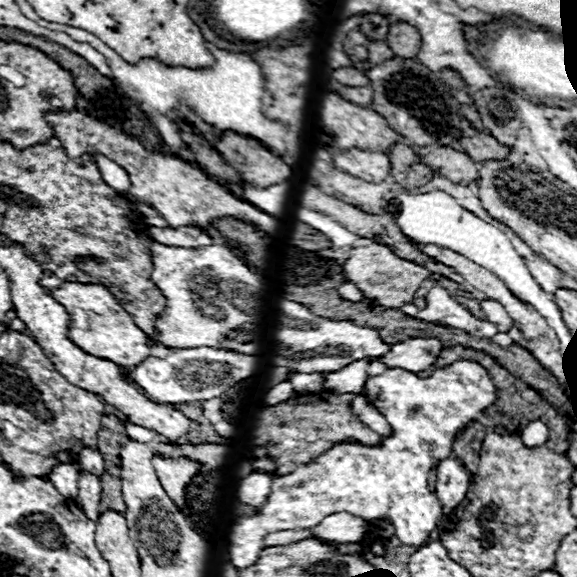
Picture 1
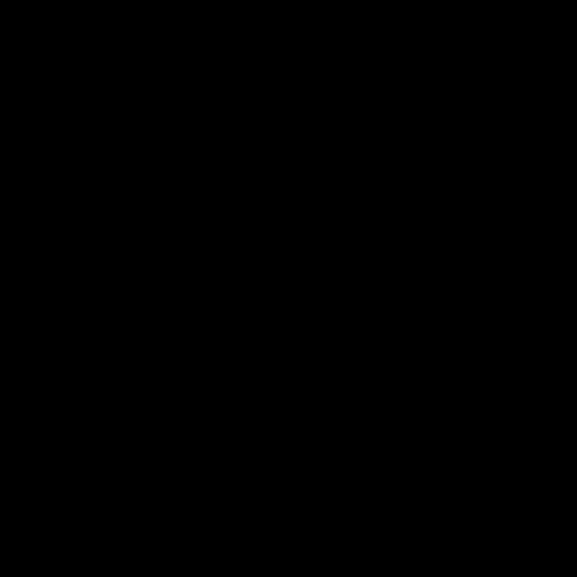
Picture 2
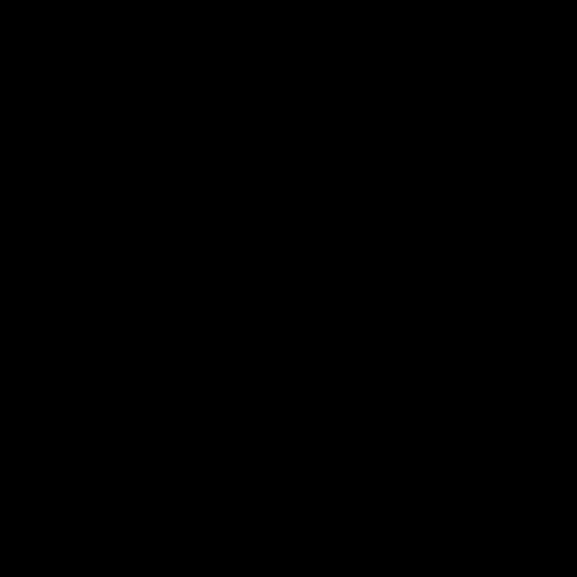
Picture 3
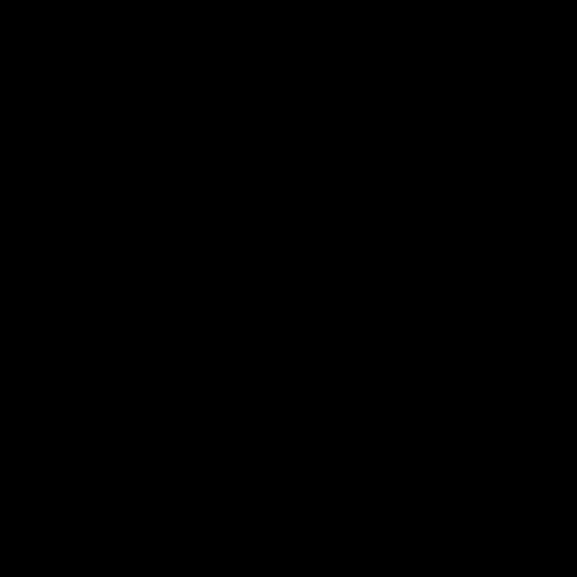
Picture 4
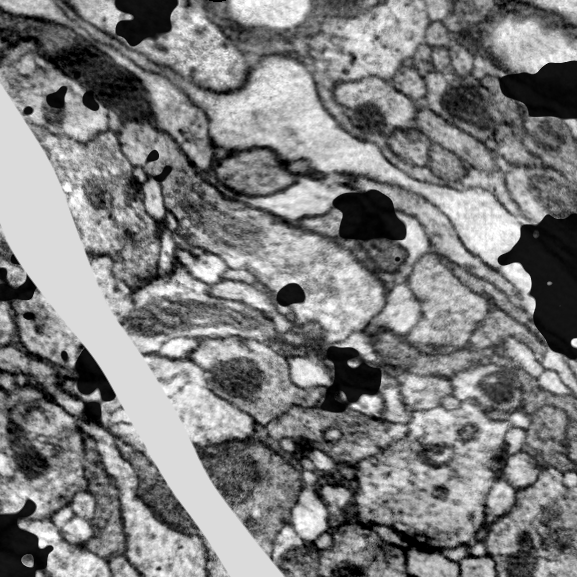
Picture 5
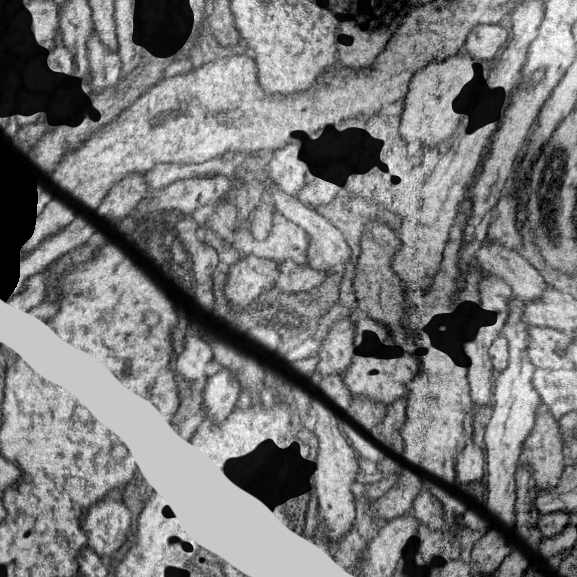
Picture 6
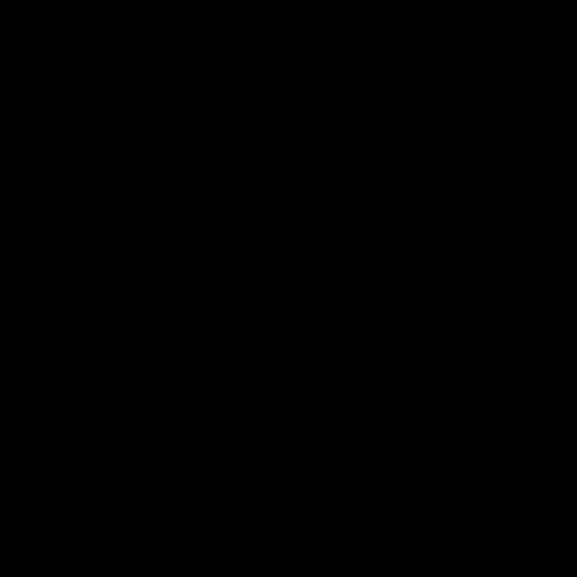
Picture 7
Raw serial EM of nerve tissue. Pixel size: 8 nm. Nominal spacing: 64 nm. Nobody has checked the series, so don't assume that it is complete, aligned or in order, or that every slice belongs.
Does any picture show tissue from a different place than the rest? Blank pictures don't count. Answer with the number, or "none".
6

